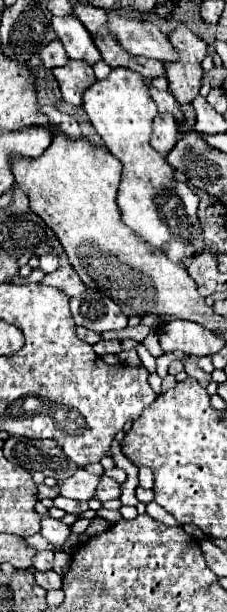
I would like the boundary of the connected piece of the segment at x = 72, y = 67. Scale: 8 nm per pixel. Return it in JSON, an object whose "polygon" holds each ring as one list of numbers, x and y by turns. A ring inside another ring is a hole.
{"polygon":[[69,59,63,67,55,67,53,75,59,83,63,99,71,105,81,105,83,91,95,81,91,65,87,61,77,59]]}

